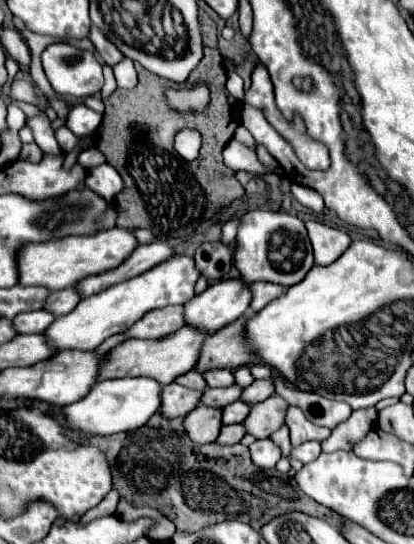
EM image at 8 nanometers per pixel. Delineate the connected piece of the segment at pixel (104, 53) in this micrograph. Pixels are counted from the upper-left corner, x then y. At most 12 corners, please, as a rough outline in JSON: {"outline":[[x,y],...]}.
{"outline":[[98,29],[90,31],[98,55],[112,67],[124,55]]}

